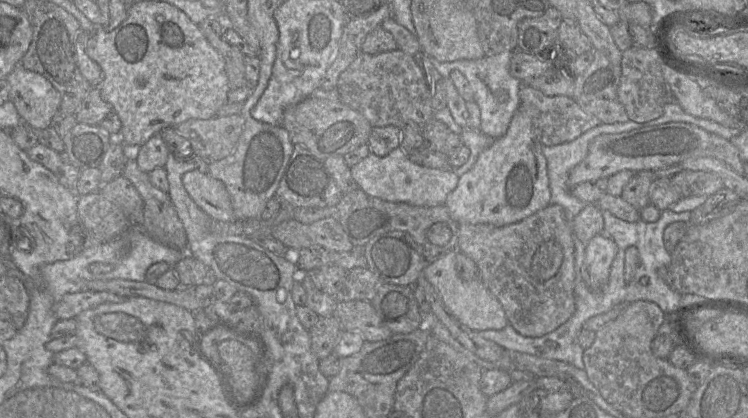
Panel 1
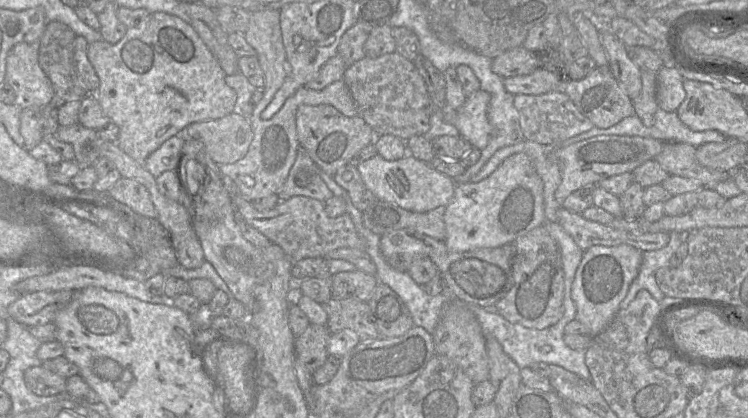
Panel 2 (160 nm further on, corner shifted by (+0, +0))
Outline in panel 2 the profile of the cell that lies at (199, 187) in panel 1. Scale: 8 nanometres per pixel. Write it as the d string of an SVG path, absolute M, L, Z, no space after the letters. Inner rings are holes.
M231 186L231 201L249 225L277 244L292 261L327 257L331 251L339 248L366 251L365 239L357 232L351 217L347 213L335 218L329 217L324 210L324 203L314 198L294 196L280 201L271 210L258 211Z

